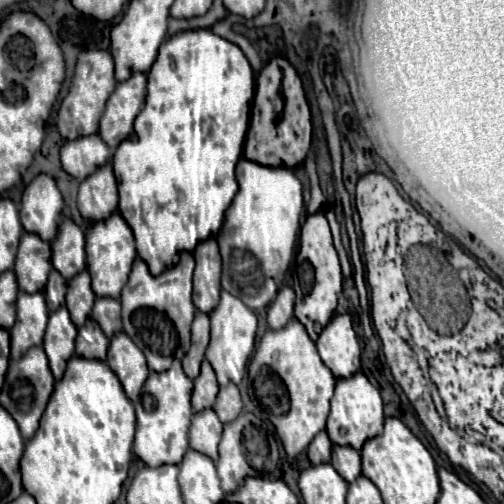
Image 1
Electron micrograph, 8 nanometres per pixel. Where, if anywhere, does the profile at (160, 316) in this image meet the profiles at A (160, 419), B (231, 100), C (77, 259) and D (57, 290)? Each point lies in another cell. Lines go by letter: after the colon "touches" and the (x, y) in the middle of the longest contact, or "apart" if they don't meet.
A: touches (167, 368)
B: touches (166, 267)
C: apart
D: apart

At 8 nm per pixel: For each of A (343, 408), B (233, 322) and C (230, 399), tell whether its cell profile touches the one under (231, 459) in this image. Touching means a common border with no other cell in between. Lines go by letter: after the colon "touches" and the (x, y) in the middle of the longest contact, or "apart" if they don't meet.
A: apart
B: apart
C: touches (232, 419)

